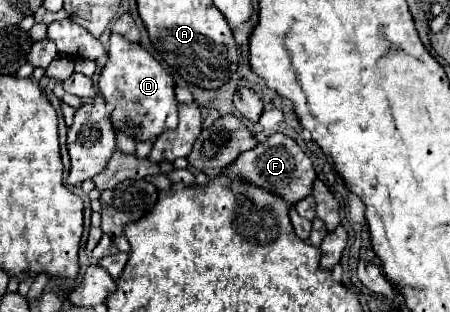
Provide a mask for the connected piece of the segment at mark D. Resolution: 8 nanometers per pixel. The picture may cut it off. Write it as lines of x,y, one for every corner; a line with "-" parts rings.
111,34
107,56
109,56
109,62
101,70
97,86
99,86
99,92
105,98
105,102
113,106
113,112
111,112
113,126
131,134
135,140
153,140
161,132
175,128
177,126
177,100
175,100
175,92
173,92
175,84
173,84
171,74
165,72
163,66
139,42
131,42
119,34

